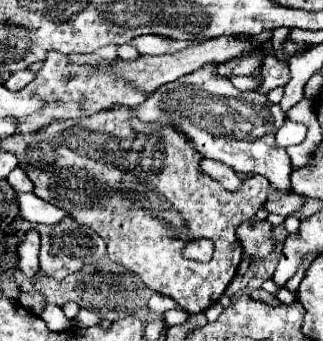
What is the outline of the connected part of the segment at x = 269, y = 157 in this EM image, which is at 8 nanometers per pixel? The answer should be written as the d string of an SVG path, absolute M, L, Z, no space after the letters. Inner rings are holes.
M209 65L209 69L197 69L197 73L189 73L169 85L161 85L157 91L151 93L151 97L143 105L133 107L133 111L137 113L137 117L141 117L141 121L161 121L161 123L169 123L169 125L181 129L195 143L197 151L201 151L201 155L205 155L207 159L221 161L237 173L261 175L261 177L269 179L269 183L277 191L291 193L293 191L291 189L291 171L293 171L291 161L289 161L287 151L277 149L277 145L275 145L275 133L285 123L285 115L283 115L281 107L269 103L267 97L261 93L243 93L243 91L235 89L229 79L221 79L213 71L215 71L215 67Z

